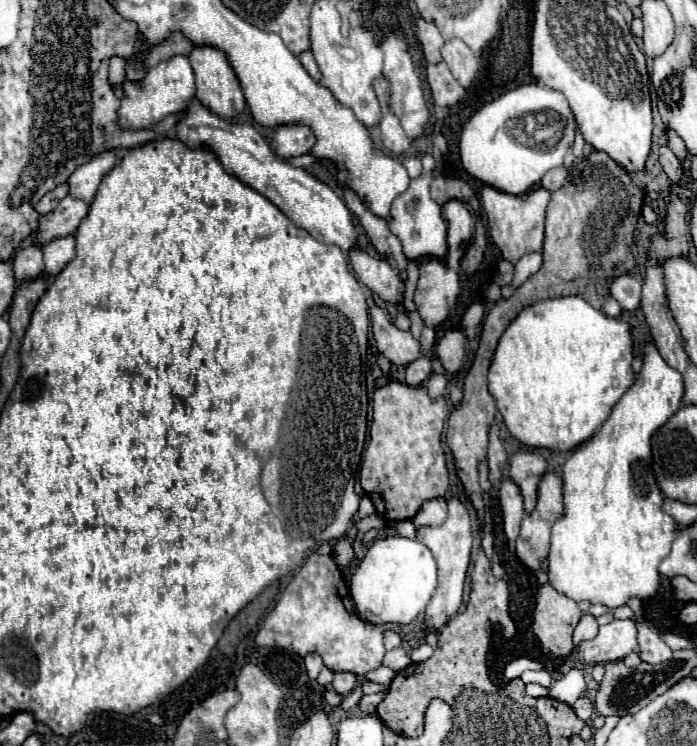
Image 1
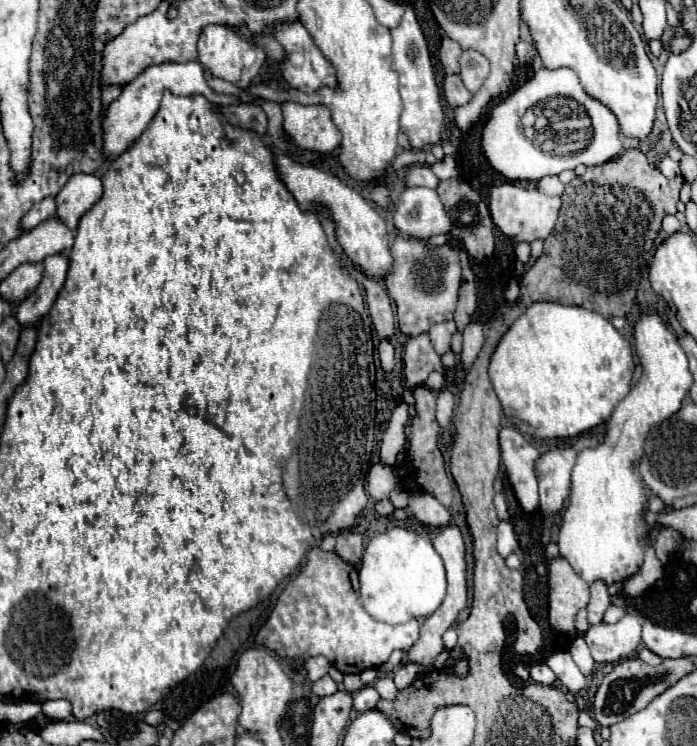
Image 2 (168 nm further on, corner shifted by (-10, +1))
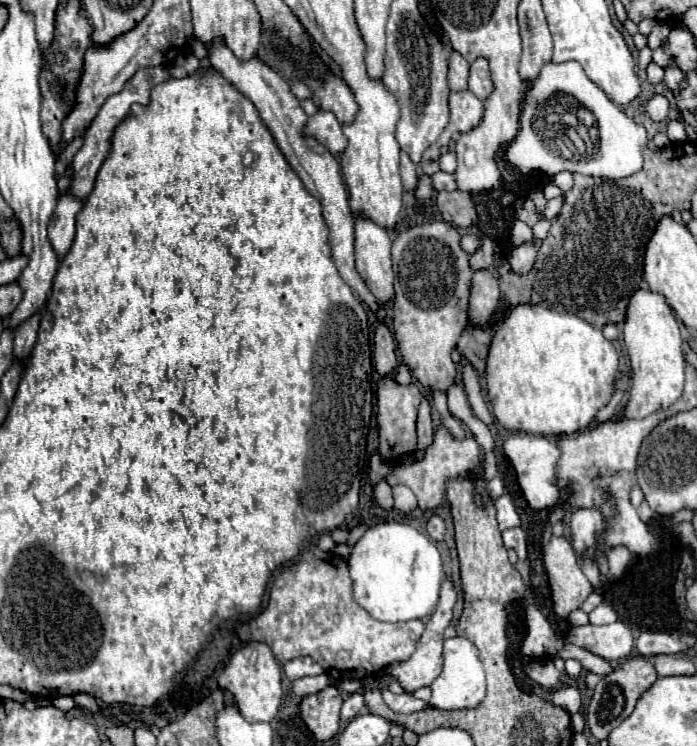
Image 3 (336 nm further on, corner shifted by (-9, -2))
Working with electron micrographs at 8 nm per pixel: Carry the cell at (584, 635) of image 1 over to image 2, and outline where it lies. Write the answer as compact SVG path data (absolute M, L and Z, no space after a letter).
M597 579L595 583L591 583L591 601L587 605L587 613L589 613L587 615L587 621L591 625L601 623L603 613L609 607L609 603L611 603L611 597L607 593L607 583L601 581L601 579Z

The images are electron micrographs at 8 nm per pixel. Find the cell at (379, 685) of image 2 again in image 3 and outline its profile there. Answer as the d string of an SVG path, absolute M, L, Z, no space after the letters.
M384 688L382 696L384 696L384 702L392 710L422 710L422 708L428 708L428 704L424 700L418 700L412 694L392 694L388 688Z

